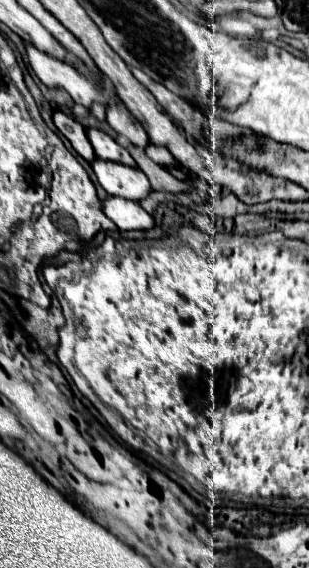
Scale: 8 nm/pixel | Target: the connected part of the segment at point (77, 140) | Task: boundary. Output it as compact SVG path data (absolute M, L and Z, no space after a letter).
M57 110L53 114L53 124L71 142L71 146L75 148L75 152L79 156L83 156L87 162L95 160L95 150L93 150L93 146L91 146L91 142L87 138L87 132L75 118L71 118L71 116L63 114L61 110Z

